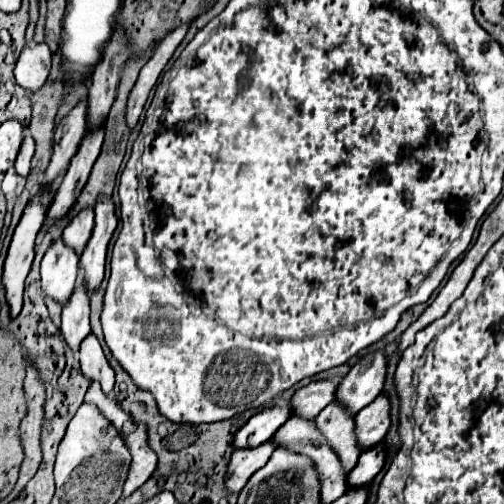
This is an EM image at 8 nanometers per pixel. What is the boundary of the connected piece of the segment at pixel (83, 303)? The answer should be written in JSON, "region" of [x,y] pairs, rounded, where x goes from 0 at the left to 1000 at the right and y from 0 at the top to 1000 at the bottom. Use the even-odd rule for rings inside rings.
{"region":[[[157,550],[153,569],[145,573],[141,589],[125,605],[121,625],[121,661],[141,692],[157,692],[161,677],[181,661],[177,645],[177,585],[165,554]]]}

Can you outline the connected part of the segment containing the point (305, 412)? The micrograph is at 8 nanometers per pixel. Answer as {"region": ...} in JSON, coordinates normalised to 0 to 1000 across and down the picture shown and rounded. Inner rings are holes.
{"region":[[[645,752],[645,756],[621,756],[609,768],[597,768],[585,776],[577,804],[581,819],[597,819],[601,827],[625,831],[633,815],[641,815],[653,800],[661,800],[661,788],[669,780],[669,760]]]}

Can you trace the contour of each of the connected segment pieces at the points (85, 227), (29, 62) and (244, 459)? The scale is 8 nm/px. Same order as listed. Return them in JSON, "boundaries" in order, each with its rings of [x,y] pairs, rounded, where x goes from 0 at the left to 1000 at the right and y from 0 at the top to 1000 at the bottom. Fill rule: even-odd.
{"boundaries":[[[[169,411],[125,454],[125,478],[129,486],[145,490],[145,498],[157,506],[169,494],[169,478],[177,478],[181,458],[185,458],[185,411]]],[[[89,85],[58,89],[46,97],[34,133],[30,133],[30,161],[58,185],[77,181],[97,153],[101,141],[101,101]]],[[[542,867],[510,887],[466,891],[458,919],[454,919],[454,946],[450,946],[454,974],[474,978],[490,962],[494,946],[534,915],[534,907],[546,891],[550,891],[550,875]]]]}

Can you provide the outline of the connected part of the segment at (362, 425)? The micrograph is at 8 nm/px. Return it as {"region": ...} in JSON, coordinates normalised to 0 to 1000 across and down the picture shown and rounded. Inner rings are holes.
{"region":[[[756,780],[744,796],[736,796],[728,808],[720,808],[704,823],[704,859],[720,891],[740,887],[752,879],[776,843],[776,800],[764,780]]]}

